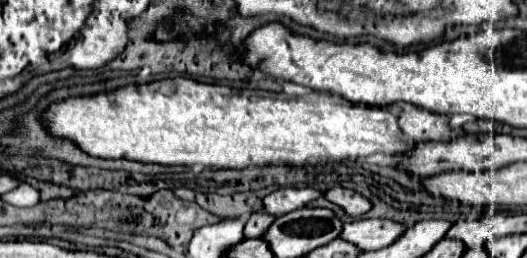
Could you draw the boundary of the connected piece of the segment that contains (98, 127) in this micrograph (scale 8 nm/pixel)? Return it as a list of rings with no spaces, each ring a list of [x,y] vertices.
[[[187,77],[161,79],[145,85],[125,85],[115,91],[97,95],[67,97],[51,103],[41,121],[45,131],[55,139],[69,139],[81,151],[101,159],[131,159],[161,165],[205,165],[221,169],[243,169],[249,165],[273,165],[285,161],[289,165],[307,165],[309,157],[365,157],[373,153],[401,155],[419,141],[451,141],[457,133],[449,127],[445,115],[433,115],[411,103],[393,103],[387,107],[353,105],[351,101],[311,91],[303,97],[253,89],[231,89],[225,85],[207,85]]]

